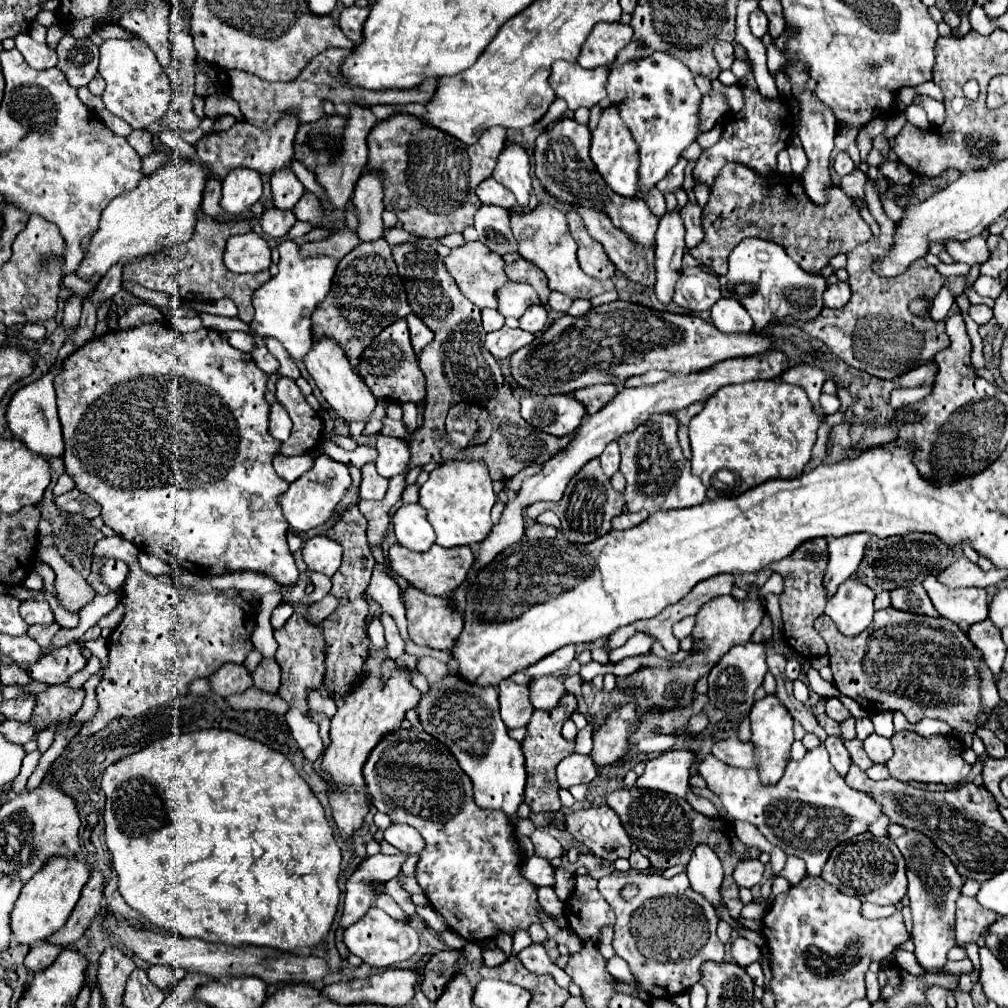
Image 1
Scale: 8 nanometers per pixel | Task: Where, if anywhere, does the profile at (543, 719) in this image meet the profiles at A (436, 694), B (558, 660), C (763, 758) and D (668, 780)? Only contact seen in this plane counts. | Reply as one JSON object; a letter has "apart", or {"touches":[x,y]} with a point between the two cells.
{"A":{"touches":[525,770]},"B":"apart","C":"apart","D":"apart"}

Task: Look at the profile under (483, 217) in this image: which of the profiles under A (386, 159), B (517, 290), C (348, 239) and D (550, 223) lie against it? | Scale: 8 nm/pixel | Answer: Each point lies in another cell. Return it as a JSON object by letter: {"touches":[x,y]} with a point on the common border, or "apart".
{"A":{"touches":[475,213]},"B":"apart","C":"apart","D":{"touches":[512,232]}}

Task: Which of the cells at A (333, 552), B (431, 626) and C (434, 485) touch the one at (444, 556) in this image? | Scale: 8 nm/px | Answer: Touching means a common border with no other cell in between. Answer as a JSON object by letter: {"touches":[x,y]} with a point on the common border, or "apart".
{"A":"apart","B":{"touches":[427,592]},"C":{"touches":[452,546]}}

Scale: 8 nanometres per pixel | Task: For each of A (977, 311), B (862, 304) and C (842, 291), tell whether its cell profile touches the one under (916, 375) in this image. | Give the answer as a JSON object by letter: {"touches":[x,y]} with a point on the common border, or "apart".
{"A":"apart","B":{"touches":[914,368]},"C":"apart"}

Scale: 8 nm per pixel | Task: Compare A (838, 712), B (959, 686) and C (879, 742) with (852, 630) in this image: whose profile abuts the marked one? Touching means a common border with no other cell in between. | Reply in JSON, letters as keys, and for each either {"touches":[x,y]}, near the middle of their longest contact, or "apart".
{"A":"apart","B":{"touches":[843,633]},"C":"apart"}

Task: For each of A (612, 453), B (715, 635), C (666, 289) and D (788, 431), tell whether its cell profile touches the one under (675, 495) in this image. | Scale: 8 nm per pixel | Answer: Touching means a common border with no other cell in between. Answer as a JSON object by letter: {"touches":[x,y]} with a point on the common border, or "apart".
{"A":{"touches":[620,454]},"B":"apart","C":"apart","D":{"touches":[699,478]}}

